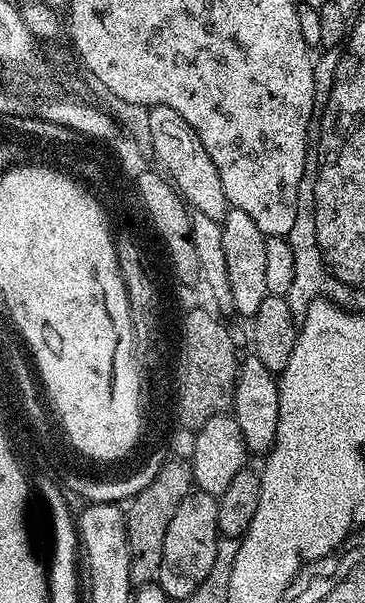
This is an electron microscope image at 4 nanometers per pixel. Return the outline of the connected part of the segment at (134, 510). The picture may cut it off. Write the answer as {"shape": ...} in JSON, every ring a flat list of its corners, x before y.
{"shape":[[169,457,162,464,151,483,136,496,128,500,125,511,125,528,129,542,129,578,134,584,151,583,156,580,157,571,163,561,163,541,167,533,167,525,171,525,171,517,175,517,175,509,194,490,193,464,189,459]]}

